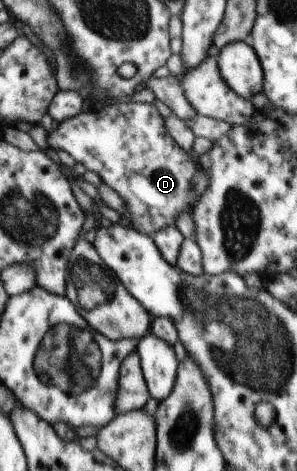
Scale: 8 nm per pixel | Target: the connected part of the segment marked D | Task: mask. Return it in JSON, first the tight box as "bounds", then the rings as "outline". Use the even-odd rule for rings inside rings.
{"bounds":[47,101,199,237],"outline":[[[154,101],[137,103],[116,103],[104,107],[93,107],[89,113],[80,112],[64,120],[52,133],[47,132],[50,149],[62,149],[78,163],[97,173],[103,183],[116,190],[127,207],[125,215],[131,220],[132,228],[152,237],[159,229],[174,224],[182,210],[190,210],[197,199],[192,197],[192,177],[199,169],[196,156],[185,152],[166,129],[165,119],[160,115]]]}

